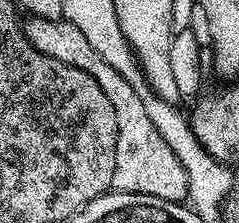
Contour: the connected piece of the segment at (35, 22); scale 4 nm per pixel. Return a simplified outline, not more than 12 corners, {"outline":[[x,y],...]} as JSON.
{"outline":[[64,18],[26,19],[43,54],[115,106],[112,191],[184,201],[187,170],[144,95]]}

